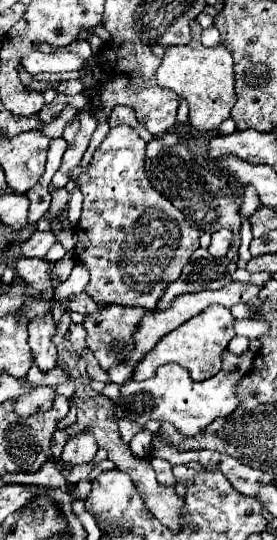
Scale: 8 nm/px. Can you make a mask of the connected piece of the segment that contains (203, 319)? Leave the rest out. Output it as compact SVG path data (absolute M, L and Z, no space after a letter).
M210 306L208 310L204 310L204 314L198 314L196 318L190 318L188 322L184 322L184 326L178 326L176 330L166 334L144 356L144 360L140 362L140 366L134 372L134 378L136 380L146 380L156 372L158 366L168 364L168 362L176 362L176 364L188 368L192 380L200 382L200 380L212 378L222 368L222 354L224 354L228 342L236 336L234 322L236 322L236 318L232 316L230 308L226 308L226 306Z

